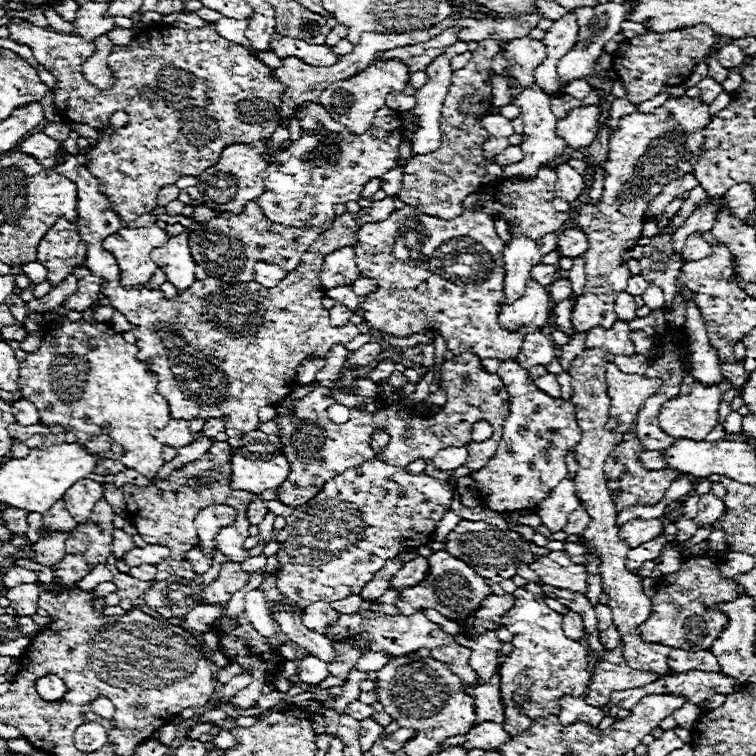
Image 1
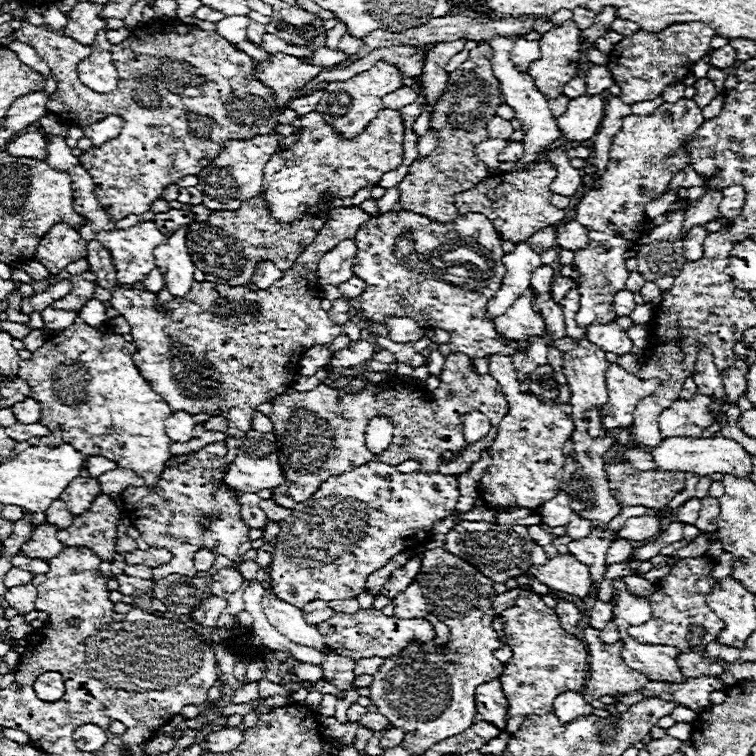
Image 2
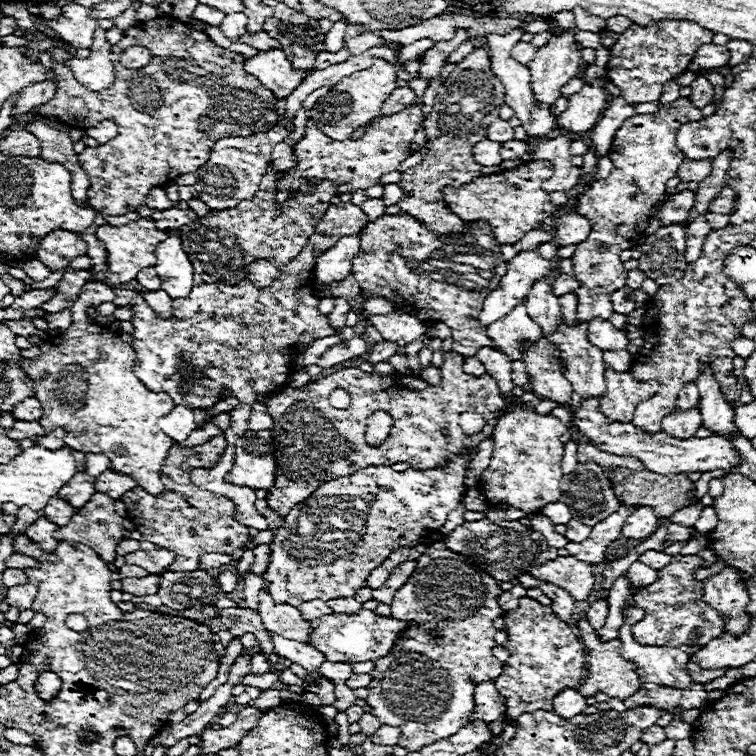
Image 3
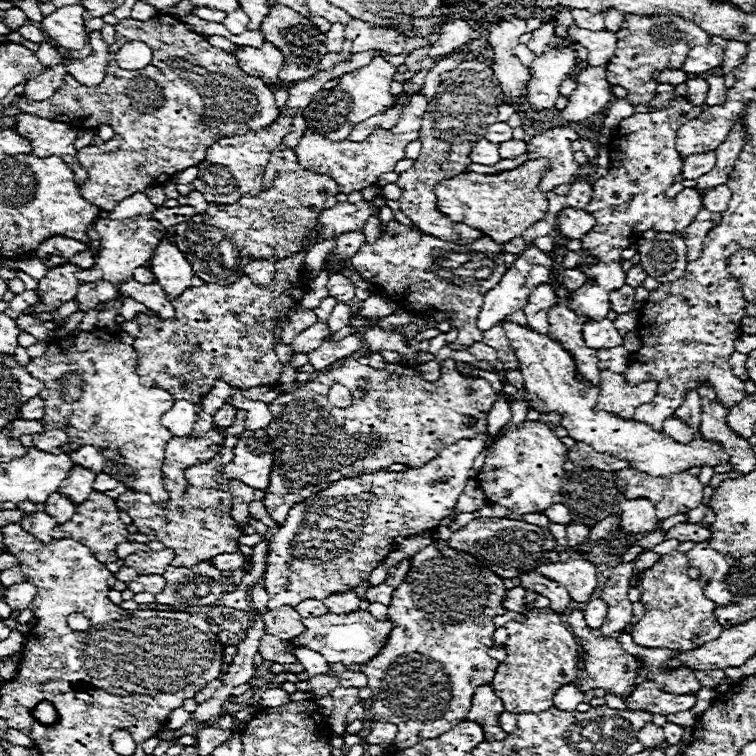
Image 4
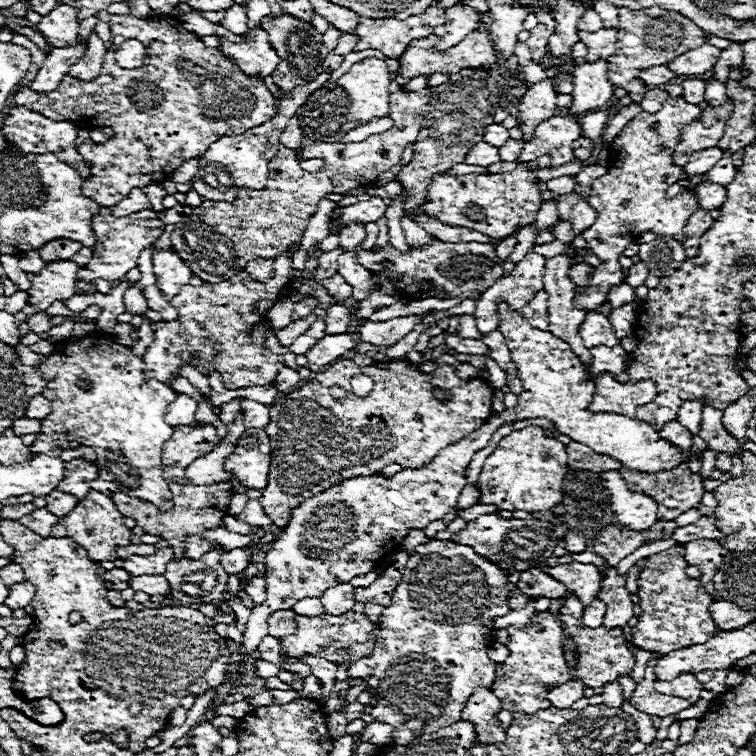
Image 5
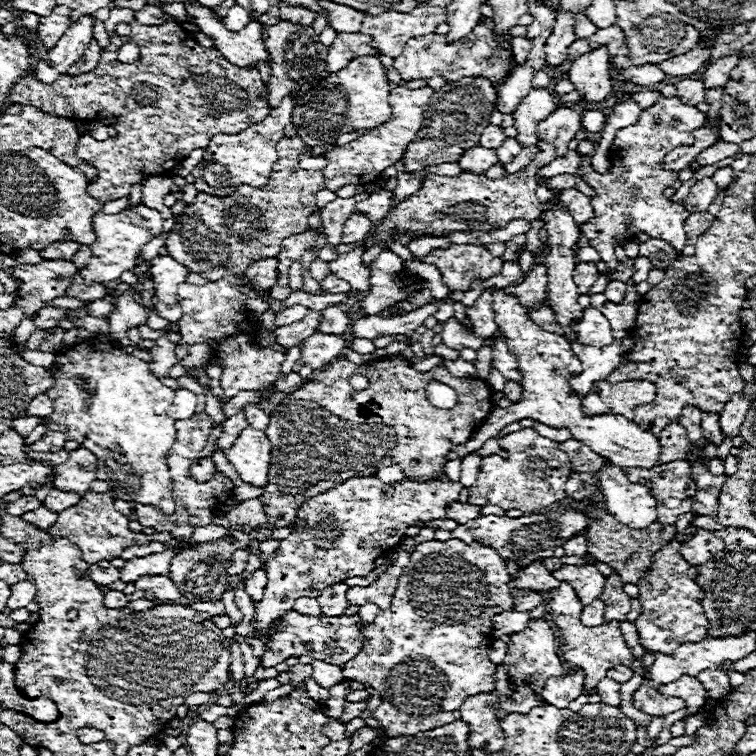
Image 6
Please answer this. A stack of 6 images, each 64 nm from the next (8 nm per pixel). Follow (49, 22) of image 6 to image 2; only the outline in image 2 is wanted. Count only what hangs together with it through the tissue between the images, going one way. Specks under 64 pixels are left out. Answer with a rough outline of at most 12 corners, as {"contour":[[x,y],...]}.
{"contour":[[78,2],[68,14],[66,36],[90,46],[106,20],[104,4]]}

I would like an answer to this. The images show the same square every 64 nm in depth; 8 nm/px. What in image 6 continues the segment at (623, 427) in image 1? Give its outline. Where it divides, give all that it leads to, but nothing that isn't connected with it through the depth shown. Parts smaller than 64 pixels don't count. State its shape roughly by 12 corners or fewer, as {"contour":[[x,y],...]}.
{"contour":[[600,380],[584,398],[588,416],[622,414],[652,402],[648,380]]}

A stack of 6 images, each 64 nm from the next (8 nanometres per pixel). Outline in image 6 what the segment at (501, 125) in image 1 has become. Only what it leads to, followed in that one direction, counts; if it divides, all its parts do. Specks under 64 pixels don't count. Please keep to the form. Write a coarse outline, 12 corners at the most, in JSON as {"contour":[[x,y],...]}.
{"contour":[[486,126],[480,134],[484,148],[500,148],[506,134],[500,126]]}

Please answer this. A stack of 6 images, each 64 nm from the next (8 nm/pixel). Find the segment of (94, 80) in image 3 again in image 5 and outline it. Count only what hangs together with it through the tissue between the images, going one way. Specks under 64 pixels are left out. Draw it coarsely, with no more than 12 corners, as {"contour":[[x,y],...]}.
{"contour":[[90,34],[86,54],[68,74],[80,80],[100,76],[108,48]]}

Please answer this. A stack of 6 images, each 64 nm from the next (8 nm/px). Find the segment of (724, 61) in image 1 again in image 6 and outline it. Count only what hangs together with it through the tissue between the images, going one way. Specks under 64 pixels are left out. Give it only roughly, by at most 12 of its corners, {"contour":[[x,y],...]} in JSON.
{"contour":[[696,48],[658,64],[668,76],[690,76],[710,60]]}

